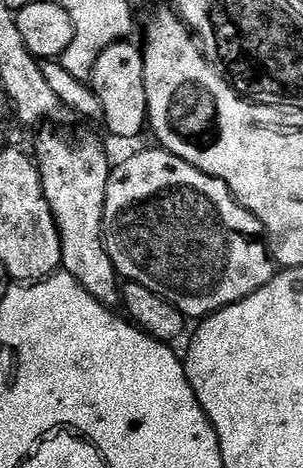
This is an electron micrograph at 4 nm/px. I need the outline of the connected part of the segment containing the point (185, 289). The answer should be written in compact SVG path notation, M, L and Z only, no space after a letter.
M160 148L141 150L138 154L123 159L118 166L116 163L110 169L107 200L105 201L105 243L107 252L111 256L111 264L115 264L118 275L125 282L143 284L143 288L151 288L151 292L163 296L163 300L167 300L175 308L179 308L179 312L183 312L186 319L189 320L193 320L193 318L204 320L210 314L214 314L216 310L222 310L231 304L243 301L259 288L267 286L275 273L275 263L269 253L263 224L259 224L257 217L251 212L247 212L247 208L240 206L237 197L227 188L227 184L223 184L223 180L199 172L199 168L187 164L187 160L179 160L179 156L175 156L170 150Z

